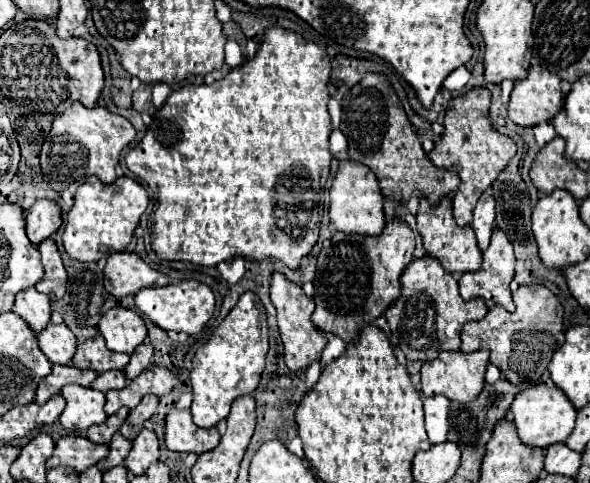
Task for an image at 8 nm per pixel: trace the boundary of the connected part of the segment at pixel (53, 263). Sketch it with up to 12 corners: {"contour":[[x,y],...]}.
{"contour":[[52,239],[38,245],[44,277],[36,283],[52,301],[66,291],[66,269]]}

